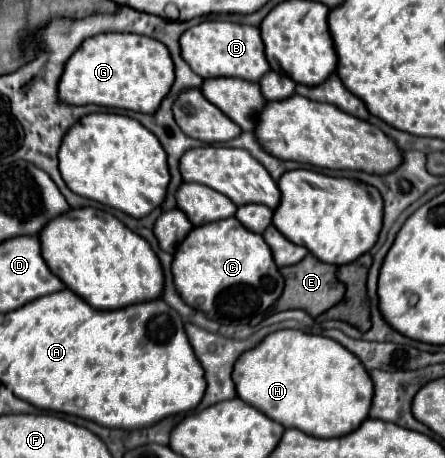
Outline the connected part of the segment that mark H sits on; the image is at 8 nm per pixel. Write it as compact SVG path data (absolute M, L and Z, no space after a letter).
M277 330L265 336L261 344L243 352L233 366L233 382L237 396L259 408L271 420L283 424L285 428L297 428L309 436L317 438L337 438L353 432L369 416L369 406L373 398L373 382L355 356L331 338L317 334L305 334L301 330Z

